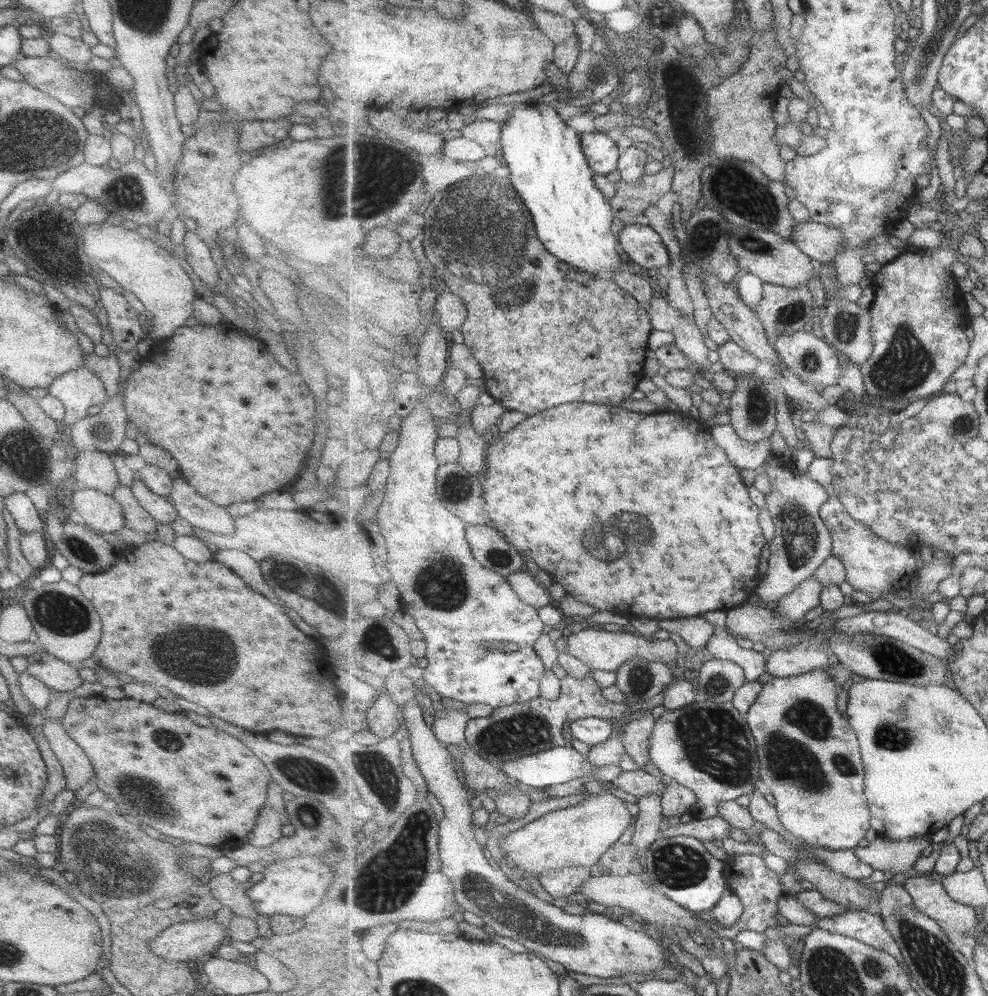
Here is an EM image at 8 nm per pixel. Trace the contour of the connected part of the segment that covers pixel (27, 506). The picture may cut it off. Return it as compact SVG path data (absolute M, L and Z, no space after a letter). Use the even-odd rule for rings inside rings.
M13 492L3 497L4 507L9 511L21 534L41 531L43 522L29 496L24 492Z

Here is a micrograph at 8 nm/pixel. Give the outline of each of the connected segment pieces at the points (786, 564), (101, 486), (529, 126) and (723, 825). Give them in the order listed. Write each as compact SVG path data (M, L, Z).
M770 455L763 464L773 484L771 493L765 496L765 507L776 527L774 539L769 544L772 553L770 568L756 592L760 597L759 602L766 606L772 602L779 604L781 598L792 594L797 586L814 577L816 571L833 556L834 540L832 531L820 515L821 506L829 500L829 491L811 477L797 480L801 474L793 474L793 470L777 456Z
M95 449L71 451L76 462L73 487L87 487L111 495L118 485L118 476L110 457Z
M524 103L517 104L509 115L507 123L502 128L502 148L504 159L510 169L512 184L525 200L529 212L536 223L536 229L540 241L557 258L575 265L587 273L610 271L627 267L619 257L617 246L620 244L618 237L613 236L614 211L612 204L605 194L597 188L593 169L585 156L582 146L581 134L573 127L567 126L559 116L559 112L548 103Z
M717 815L708 819L694 817L687 823L679 824L679 826L668 826L667 830L663 830L661 836L676 837L679 835L697 838L703 842L718 841L729 836L732 832L732 824L727 822L721 815Z

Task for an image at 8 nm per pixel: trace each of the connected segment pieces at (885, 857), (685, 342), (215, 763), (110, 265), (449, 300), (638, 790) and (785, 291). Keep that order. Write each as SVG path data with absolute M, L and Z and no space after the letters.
M878 836L866 847L855 847L853 851L861 861L869 863L876 870L891 871L892 874L911 872L915 860L929 846L934 846L931 836L917 836L903 841L893 841Z
M667 296L651 301L648 312L655 329L675 333L675 344L690 358L694 368L703 372L709 366L709 348L694 318L673 308Z
M102 696L96 697L73 697L68 702L66 712L64 713L61 723L67 735L79 745L83 753L90 760L94 772L97 790L101 790L107 795L107 798L116 803L115 811L127 817L137 816L141 824L147 824L158 831L161 836L174 842L195 842L205 846L219 848L220 844L225 844L231 839L238 839L241 842L246 841L246 836L250 833L258 820L259 809L265 805L265 796L267 784L270 781L270 774L265 765L237 738L219 730L218 728L209 728L209 726L198 726L193 721L187 719L184 714L171 713L154 708L151 703L143 703L133 698L124 697L121 700L109 700Z
M107 222L83 227L81 239L83 239L84 253L89 257L92 264L106 272L124 291L134 294L135 298L144 306L146 313L153 322L153 329L149 333L149 337L153 341L169 338L176 328L183 326L183 322L189 316L192 316L192 302L197 298L197 295L195 294L195 288L191 285L191 280L177 260L151 239L137 234L135 229L129 225L123 224L123 228L119 228L119 226L107 224Z
M445 287L440 290L434 308L437 309L437 319L439 319L441 329L448 335L453 330L461 331L469 315L465 301Z
M639 768L633 771L623 771L621 776L617 776L612 781L612 784L637 798L647 796L647 794L662 796L665 790L663 779L652 769Z
M764 283L763 298L757 306L756 313L763 321L765 330L768 334L773 334L769 339L771 345L776 346L776 342L781 335L785 333L797 333L803 330L807 322L811 322L816 315L823 313L823 308L813 308L815 306L815 298L811 294L811 290L806 285L789 288L773 283Z

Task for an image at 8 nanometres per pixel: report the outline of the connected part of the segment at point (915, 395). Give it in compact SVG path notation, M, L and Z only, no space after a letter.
M950 243L933 249L912 246L895 261L876 267L872 284L875 297L870 308L875 350L872 350L873 355L869 361L861 365L868 394L889 400L901 400L903 404L921 398L932 398L941 393L949 378L965 362L971 348L971 340L965 334L965 329L969 326L969 314L963 293L957 287L956 276L953 275L955 262L957 254L954 243Z

